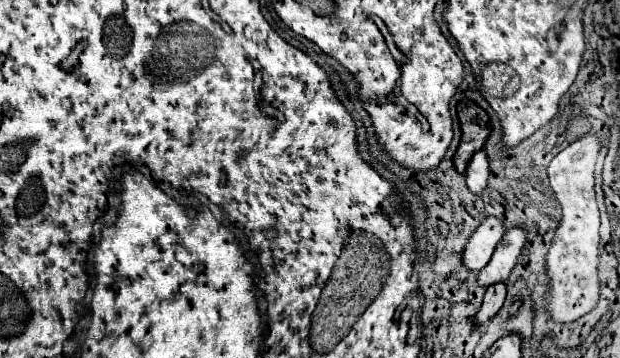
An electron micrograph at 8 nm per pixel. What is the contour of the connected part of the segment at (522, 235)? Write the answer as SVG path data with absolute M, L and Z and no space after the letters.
M521 227L507 229L503 239L499 241L491 261L477 273L477 283L485 289L495 283L505 283L509 279L511 269L517 263L517 257L525 245L525 239L527 239L525 229L521 229Z

